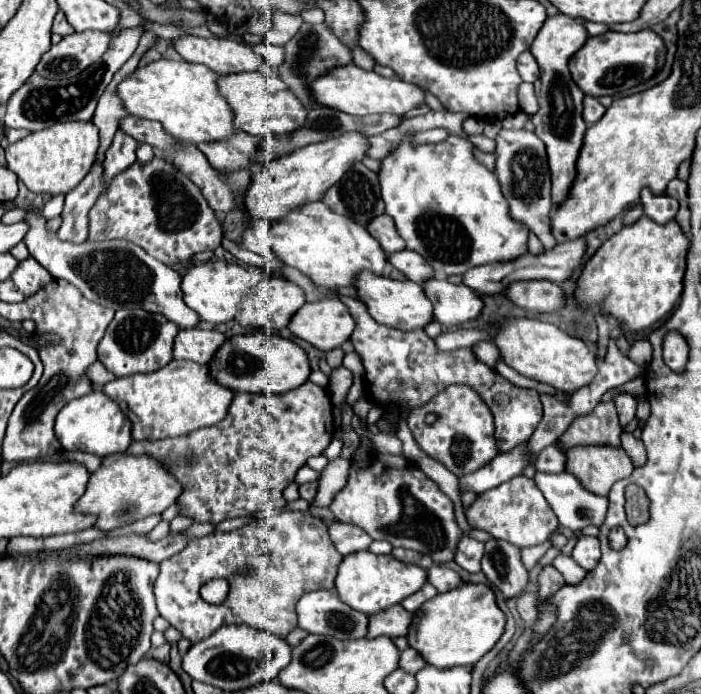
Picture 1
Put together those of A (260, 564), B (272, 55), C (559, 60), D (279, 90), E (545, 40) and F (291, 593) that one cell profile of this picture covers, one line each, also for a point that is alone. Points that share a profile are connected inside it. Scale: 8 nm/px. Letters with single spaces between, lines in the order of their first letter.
A F
B
C E
D

